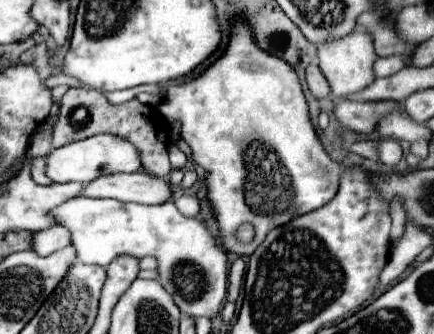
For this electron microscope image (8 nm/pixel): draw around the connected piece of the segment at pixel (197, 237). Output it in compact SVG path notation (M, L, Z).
M77 197L53 211L61 225L69 227L73 235L73 247L77 249L77 257L81 263L101 265L107 267L113 259L121 255L131 255L135 259L141 257L155 257L157 259L157 281L165 287L165 291L175 299L175 305L181 311L189 311L193 317L215 317L221 311L221 305L227 297L229 287L229 255L219 245L219 241L211 235L207 225L197 217L185 217L179 213L173 201L163 205L139 205L139 203L121 203L115 199L91 199L91 197Z

